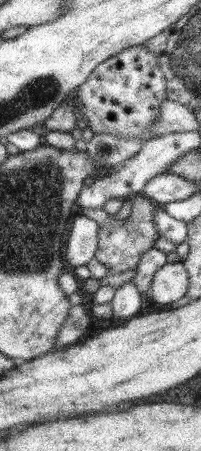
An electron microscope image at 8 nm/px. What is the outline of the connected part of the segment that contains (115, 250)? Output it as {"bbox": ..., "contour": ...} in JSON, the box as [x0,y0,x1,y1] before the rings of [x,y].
{"bbox":[97,194,159,275],"contour":[[[138,194],[132,197],[132,212],[125,225],[106,224],[101,227],[101,245],[97,253],[97,260],[112,269],[110,275],[120,273],[120,271],[130,271],[130,269],[136,270],[143,255],[152,247],[154,239],[159,236],[156,235],[156,229],[150,221],[152,211],[156,210],[156,204],[158,203],[146,199],[143,194]]]}

